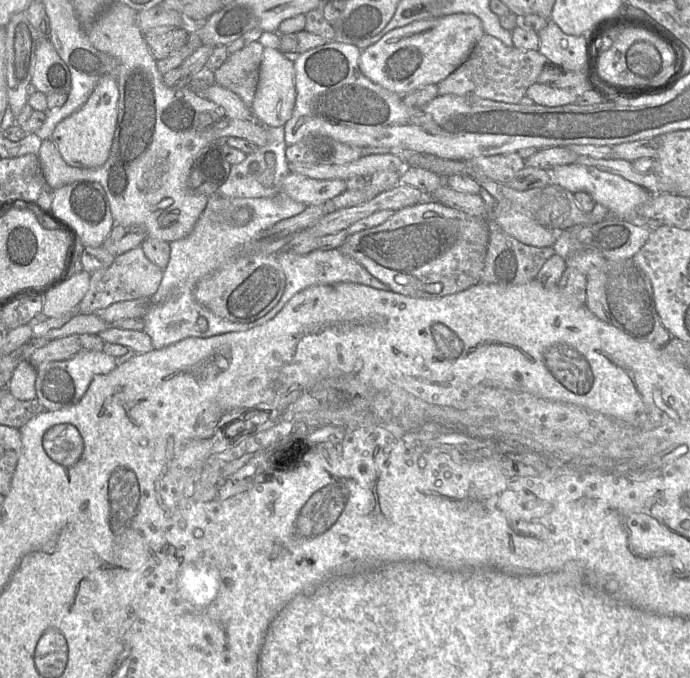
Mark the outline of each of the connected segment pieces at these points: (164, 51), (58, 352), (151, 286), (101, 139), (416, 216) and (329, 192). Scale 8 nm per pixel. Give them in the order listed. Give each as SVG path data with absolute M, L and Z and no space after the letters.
M158 27L143 34L152 56L158 61L180 50L187 42L189 33L186 28Z
M75 334L50 340L48 344L35 350L27 361L38 369L49 362L71 359L82 351L98 351L119 358L127 354L129 348L106 342L98 334Z
M140 246L136 247L115 257L108 268L91 274L88 291L78 305L77 312L96 314L99 310L105 309L114 303L150 298L159 289L162 279L163 270L146 257Z
M104 76L86 103L57 124L51 140L68 165L94 168L102 166L107 161L117 126L118 100L117 79L113 76Z
M426 202L422 204L415 204L413 206L405 207L395 212L395 214L384 223L369 228L355 234L349 235L344 243L338 248L344 255L354 259L361 264L372 276L388 286L389 290L404 296L410 297L439 297L453 292L462 292L470 288L470 285L476 283L481 278L485 260L487 256L488 247L488 231L487 219L481 219L468 215L464 212L447 207L439 202Z
M290 172L282 181L281 193L290 199L309 205L322 205L347 190L347 183L341 179L317 180L305 175Z

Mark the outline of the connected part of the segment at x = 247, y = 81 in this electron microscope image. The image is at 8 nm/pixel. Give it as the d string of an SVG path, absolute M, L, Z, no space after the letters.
M256 40L230 54L215 72L215 82L237 94L251 108L258 86L263 57L262 44Z

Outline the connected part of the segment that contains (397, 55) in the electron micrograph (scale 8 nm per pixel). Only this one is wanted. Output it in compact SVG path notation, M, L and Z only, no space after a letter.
M456 13L415 21L389 31L376 43L361 50L359 66L362 73L374 83L404 97L426 85L437 85L456 71L468 59L474 46L484 34L482 22L474 14Z

